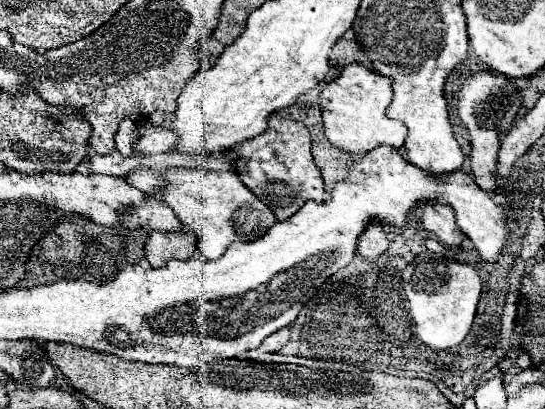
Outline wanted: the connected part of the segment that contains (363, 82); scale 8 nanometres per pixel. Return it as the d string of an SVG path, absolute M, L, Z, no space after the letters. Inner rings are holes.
M348 64L342 68L340 78L330 82L320 94L320 108L324 118L326 138L346 150L356 154L366 154L378 146L402 148L406 140L406 126L400 120L386 116L386 110L392 100L392 80L368 70L362 64Z

